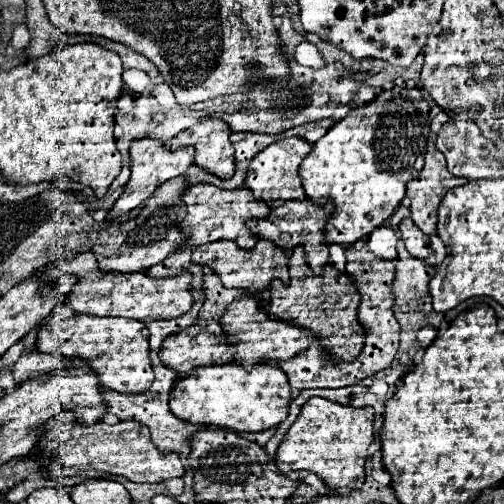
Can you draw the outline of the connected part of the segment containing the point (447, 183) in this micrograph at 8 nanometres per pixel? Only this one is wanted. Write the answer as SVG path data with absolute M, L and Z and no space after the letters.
M430 142L426 152L426 164L416 180L406 184L406 196L412 200L412 220L424 234L434 234L438 224L438 204L454 186L464 184L464 180L452 176L446 168L446 160L440 150Z

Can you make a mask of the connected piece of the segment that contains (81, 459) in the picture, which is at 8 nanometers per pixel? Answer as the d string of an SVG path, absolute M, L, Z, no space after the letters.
M60 412L56 418L50 420L38 448L44 454L52 454L52 460L48 464L52 478L72 476L80 470L100 470L126 476L132 482L166 482L170 478L182 478L186 472L180 456L160 452L152 444L148 428L140 422L118 422L114 426L106 422L96 422L92 426L86 426L76 424L72 414Z

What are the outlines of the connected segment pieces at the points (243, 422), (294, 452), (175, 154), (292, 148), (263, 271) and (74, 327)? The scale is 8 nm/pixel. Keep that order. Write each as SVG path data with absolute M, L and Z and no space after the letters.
M228 362L228 364L200 366L200 368L194 368L188 376L180 378L170 392L170 410L180 420L186 420L192 424L212 424L212 426L228 428L234 432L260 432L260 430L278 426L280 422L286 420L290 400L292 400L290 384L288 384L284 372L280 372L278 364L260 362L260 364L254 364L252 370L248 372L244 366L240 366L236 362Z
M312 398L300 410L300 416L280 442L274 462L280 472L308 470L318 474L330 488L362 488L364 464L368 458L368 446L374 442L372 408L344 408L324 398Z
M136 138L130 144L130 160L132 160L132 176L130 176L128 184L124 186L122 196L114 202L112 210L108 212L108 218L126 214L132 208L140 208L144 204L144 200L152 196L152 192L156 190L156 186L160 186L162 182L166 182L166 180L170 180L170 178L186 172L188 164L192 164L192 160L194 160L194 152L192 152L192 146L170 150L170 148L166 148L156 138Z
M290 136L290 138L282 138L274 144L270 144L268 148L264 148L262 152L258 152L248 168L248 176L246 176L246 188L250 188L254 192L256 198L270 202L276 198L282 200L304 200L304 188L300 184L300 176L298 176L298 166L302 162L302 158L310 152L310 144L300 138L300 136Z
M216 240L192 250L192 262L210 266L222 278L222 284L226 288L244 288L248 292L264 290L274 278L288 278L288 260L290 252L272 244L272 240L258 240L252 250L238 248L232 240Z
M74 314L56 324L48 324L38 332L36 348L40 352L50 352L56 356L84 358L90 368L98 374L100 386L124 394L144 392L154 382L154 372L150 364L150 332L140 320L124 318L96 318Z

